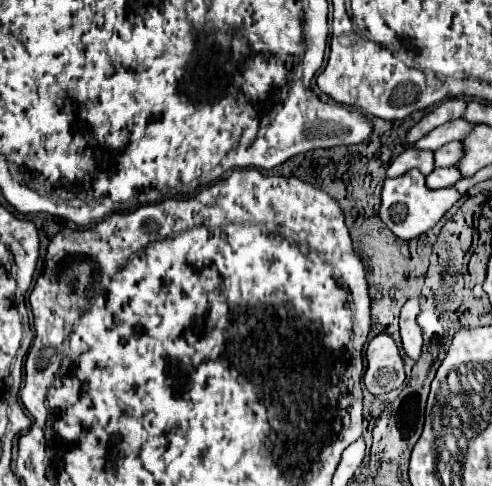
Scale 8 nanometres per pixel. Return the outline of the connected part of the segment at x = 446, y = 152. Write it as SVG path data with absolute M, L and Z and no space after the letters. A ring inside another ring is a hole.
M450 141L448 145L442 145L434 151L434 165L436 167L452 167L462 157L462 145L460 141Z

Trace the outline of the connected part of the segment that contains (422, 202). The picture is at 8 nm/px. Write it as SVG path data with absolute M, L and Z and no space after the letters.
M412 169L404 173L402 177L396 179L386 179L384 189L382 189L382 205L380 205L380 219L382 223L398 237L404 241L410 241L414 237L420 237L428 229L432 229L442 215L460 199L460 193L456 193L454 187L448 189L428 189L424 183L424 175L418 169Z

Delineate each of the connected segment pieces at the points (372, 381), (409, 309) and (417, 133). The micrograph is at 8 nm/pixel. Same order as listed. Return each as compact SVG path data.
M376 335L368 343L366 359L368 365L364 373L364 385L372 395L388 393L404 383L404 361L396 341L390 335Z
M408 299L402 307L400 313L400 335L402 335L402 347L406 351L408 357L412 357L414 361L420 357L420 349L422 349L422 329L416 321L420 313L420 303L418 299Z
M448 99L448 101L442 101L436 109L432 109L430 113L426 113L406 135L406 141L412 145L416 143L420 137L424 137L428 131L432 131L434 127L438 125L444 125L448 121L454 121L454 119L460 119L462 113L466 109L466 101L464 99Z

